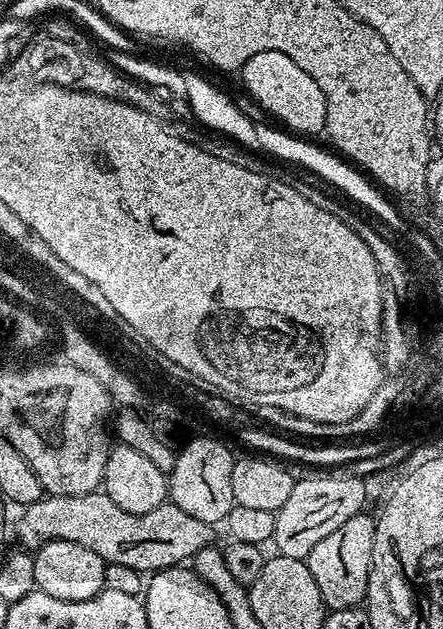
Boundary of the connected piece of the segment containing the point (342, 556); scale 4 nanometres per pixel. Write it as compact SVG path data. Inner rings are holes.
M360 513L349 517L341 529L329 533L325 541L313 545L305 562L309 573L313 573L313 581L317 581L324 608L340 611L360 606L366 600L374 536L375 519L367 516L367 513Z

